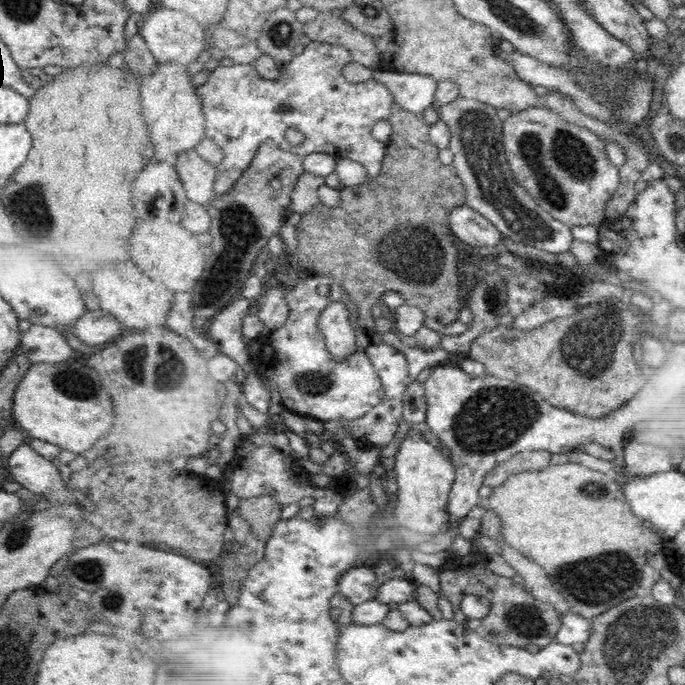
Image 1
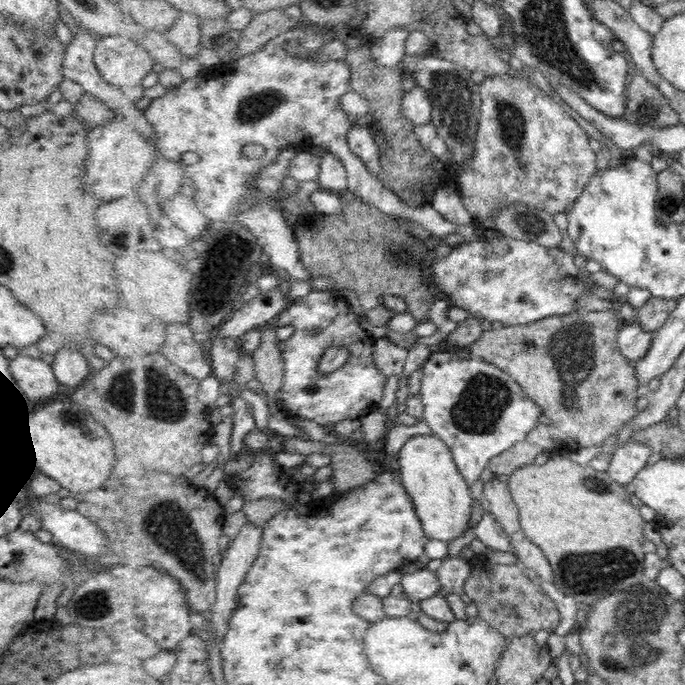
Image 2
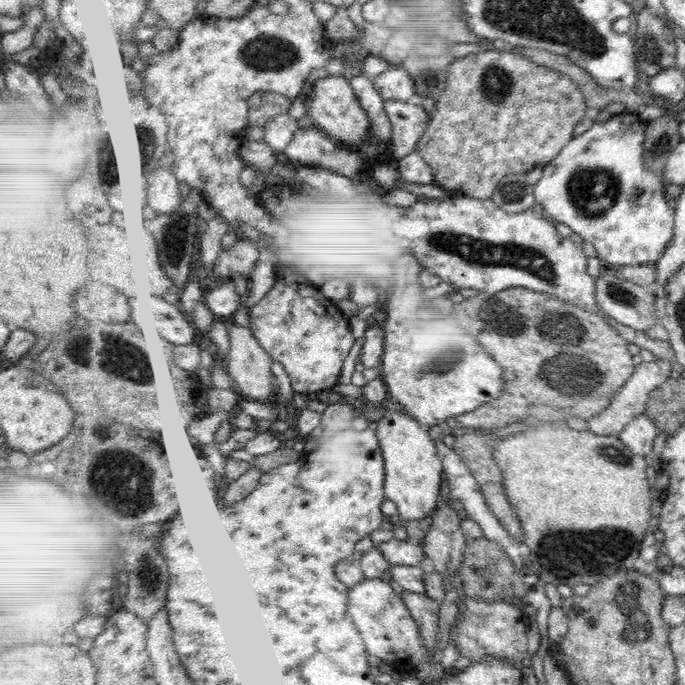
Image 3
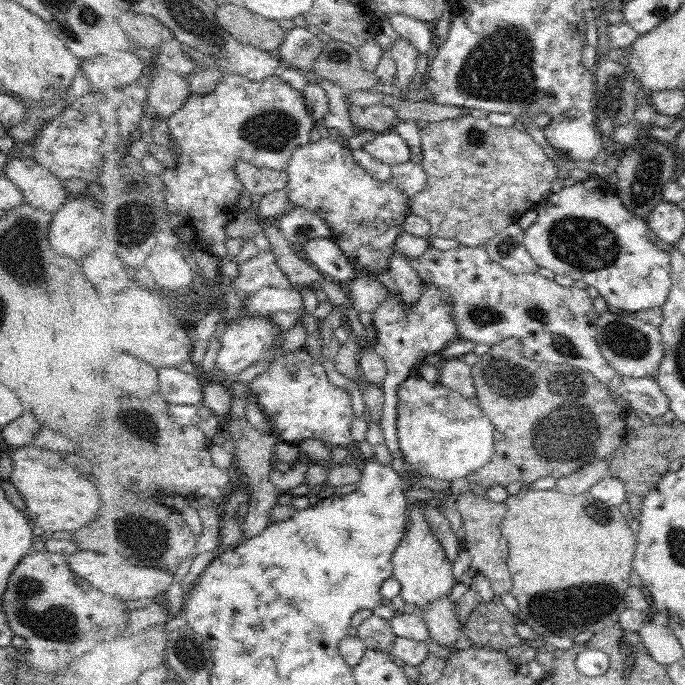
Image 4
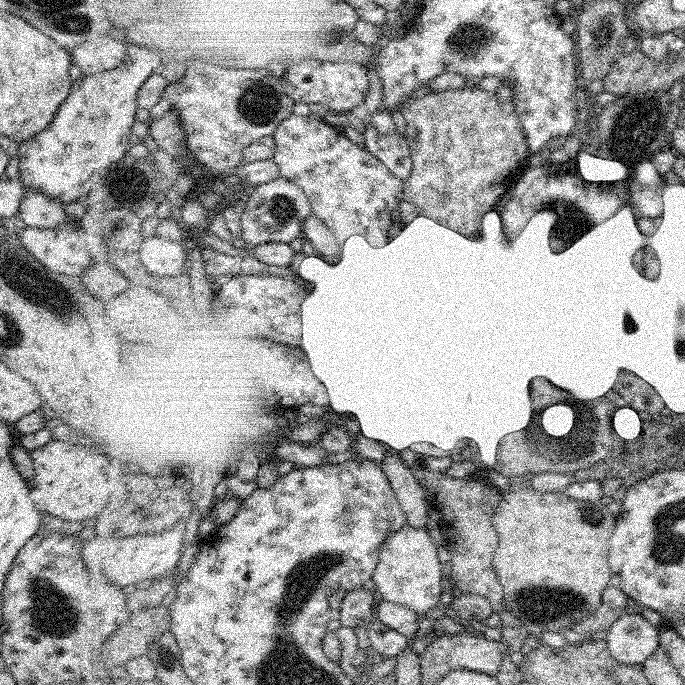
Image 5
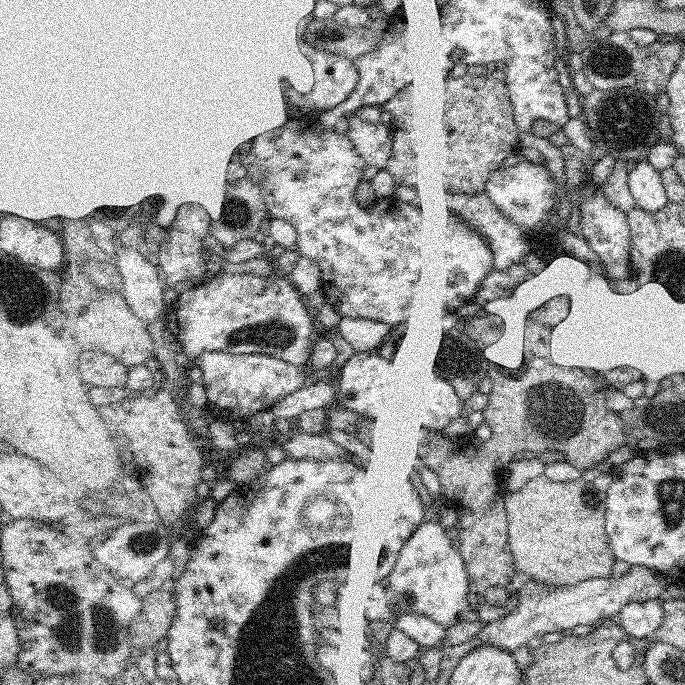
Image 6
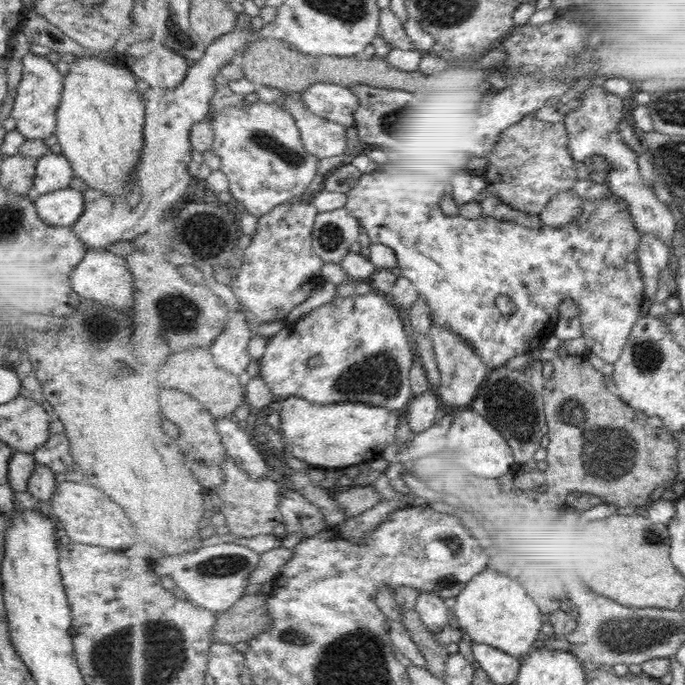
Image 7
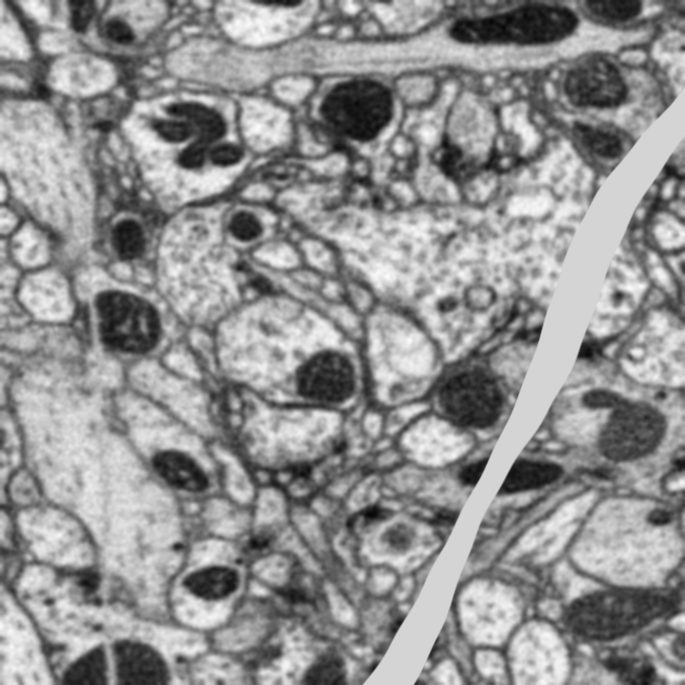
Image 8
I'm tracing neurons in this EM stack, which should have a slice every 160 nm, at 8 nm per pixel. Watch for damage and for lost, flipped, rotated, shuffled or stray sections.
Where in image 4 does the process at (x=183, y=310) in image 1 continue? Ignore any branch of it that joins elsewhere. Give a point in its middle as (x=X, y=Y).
(x=178, y=388)

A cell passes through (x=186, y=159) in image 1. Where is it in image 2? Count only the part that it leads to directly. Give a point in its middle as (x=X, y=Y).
(x=183, y=209)

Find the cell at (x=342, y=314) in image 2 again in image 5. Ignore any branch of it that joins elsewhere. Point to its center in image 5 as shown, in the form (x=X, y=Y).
(x=280, y=377)

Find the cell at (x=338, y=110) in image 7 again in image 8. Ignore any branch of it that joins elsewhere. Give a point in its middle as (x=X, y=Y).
(x=296, y=89)

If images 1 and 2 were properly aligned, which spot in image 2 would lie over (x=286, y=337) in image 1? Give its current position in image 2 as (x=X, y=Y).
(x=278, y=349)

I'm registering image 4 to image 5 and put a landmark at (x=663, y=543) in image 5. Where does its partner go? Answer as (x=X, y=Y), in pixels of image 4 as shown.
(x=683, y=546)

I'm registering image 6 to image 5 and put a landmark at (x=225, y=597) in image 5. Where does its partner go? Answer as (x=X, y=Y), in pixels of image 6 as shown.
(x=204, y=596)

